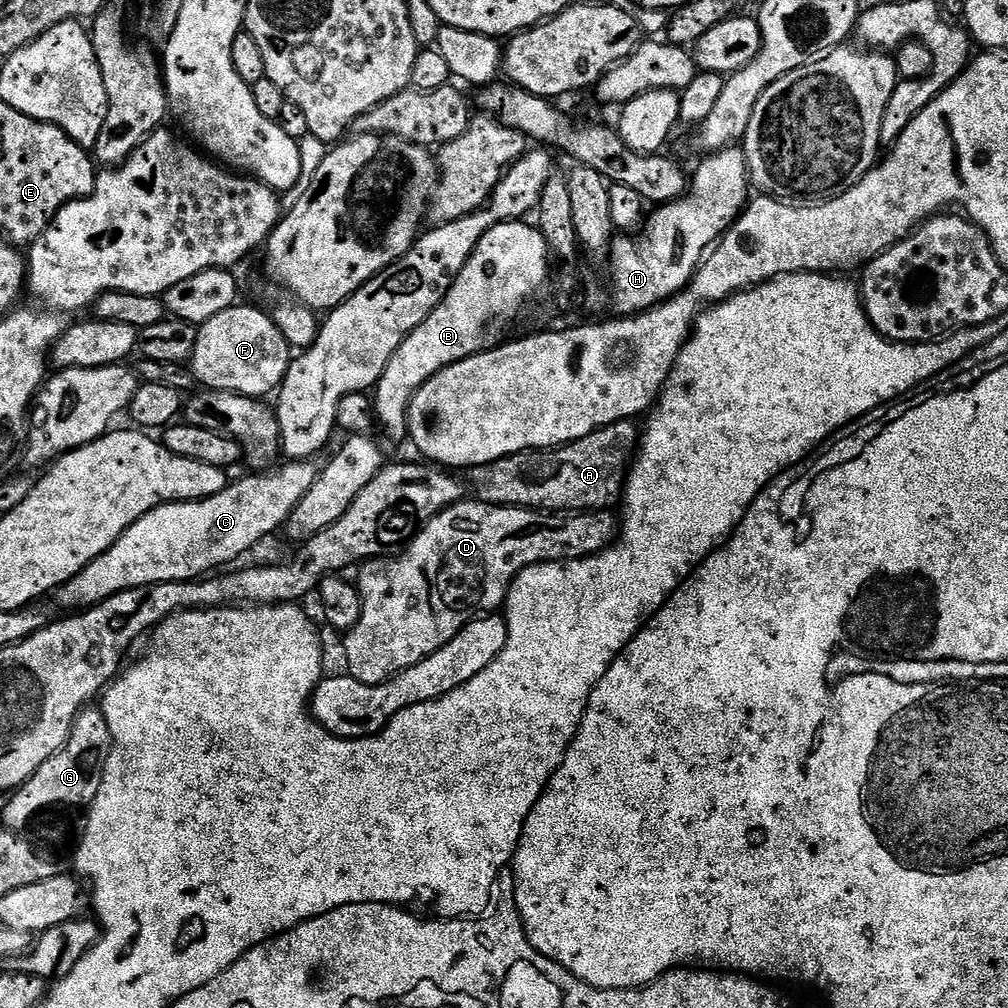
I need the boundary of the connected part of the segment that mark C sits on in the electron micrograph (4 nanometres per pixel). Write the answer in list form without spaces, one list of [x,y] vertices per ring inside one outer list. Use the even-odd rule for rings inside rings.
[[[288,462],[288,463],[285,463],[285,465],[286,465],[285,468],[280,469],[278,472],[274,473],[273,476],[264,476],[264,475],[268,475],[268,474],[256,474],[256,475],[260,475],[260,476],[244,476],[241,478],[240,481],[237,482],[237,484],[236,484],[236,481],[229,483],[228,487],[222,489],[222,491],[220,491],[220,493],[218,493],[217,496],[207,496],[206,499],[204,499],[204,500],[178,500],[178,501],[175,501],[170,504],[158,505],[158,507],[156,507],[154,510],[150,510],[142,518],[138,518],[136,521],[134,521],[132,523],[132,525],[130,525],[130,527],[128,529],[126,529],[126,531],[124,531],[124,533],[122,533],[120,535],[120,537],[117,538],[117,540],[115,540],[114,543],[111,544],[107,550],[104,551],[103,554],[101,554],[101,556],[99,556],[98,558],[94,558],[94,562],[90,562],[88,565],[86,565],[86,567],[84,567],[84,569],[82,569],[80,571],[80,573],[78,573],[78,575],[76,575],[74,578],[70,578],[67,582],[65,582],[64,585],[62,585],[62,587],[56,589],[56,591],[54,593],[54,599],[56,599],[57,602],[61,604],[62,607],[68,608],[68,609],[64,609],[64,610],[87,610],[97,604],[101,604],[101,602],[103,602],[104,600],[108,600],[114,594],[122,594],[126,590],[134,590],[138,586],[150,586],[151,584],[157,584],[158,582],[178,582],[179,580],[198,580],[198,579],[201,579],[201,577],[203,577],[205,574],[211,573],[213,570],[223,569],[225,566],[228,566],[228,565],[223,566],[223,564],[228,564],[231,562],[231,560],[236,560],[239,558],[239,556],[246,555],[247,552],[250,551],[251,548],[254,547],[255,544],[259,542],[259,540],[266,539],[267,536],[271,534],[271,532],[278,531],[278,533],[279,533],[281,531],[281,529],[283,529],[285,527],[285,524],[287,523],[288,519],[291,517],[292,512],[295,510],[295,508],[298,506],[298,504],[300,502],[302,502],[302,500],[306,496],[307,492],[311,490],[311,487],[314,486],[316,479],[317,479],[317,475],[318,475],[318,468],[315,468],[315,466],[314,466],[315,463],[312,463],[312,462]]]

